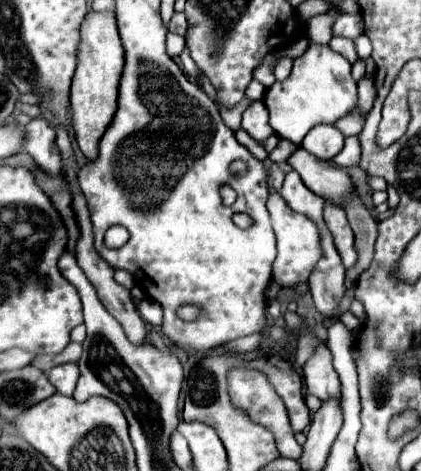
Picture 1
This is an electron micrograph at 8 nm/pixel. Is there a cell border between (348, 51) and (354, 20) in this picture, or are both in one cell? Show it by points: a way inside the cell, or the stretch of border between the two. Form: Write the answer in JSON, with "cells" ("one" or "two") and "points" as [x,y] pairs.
{"cells":"two","points":[[333,36],[343,36],[354,40]]}

